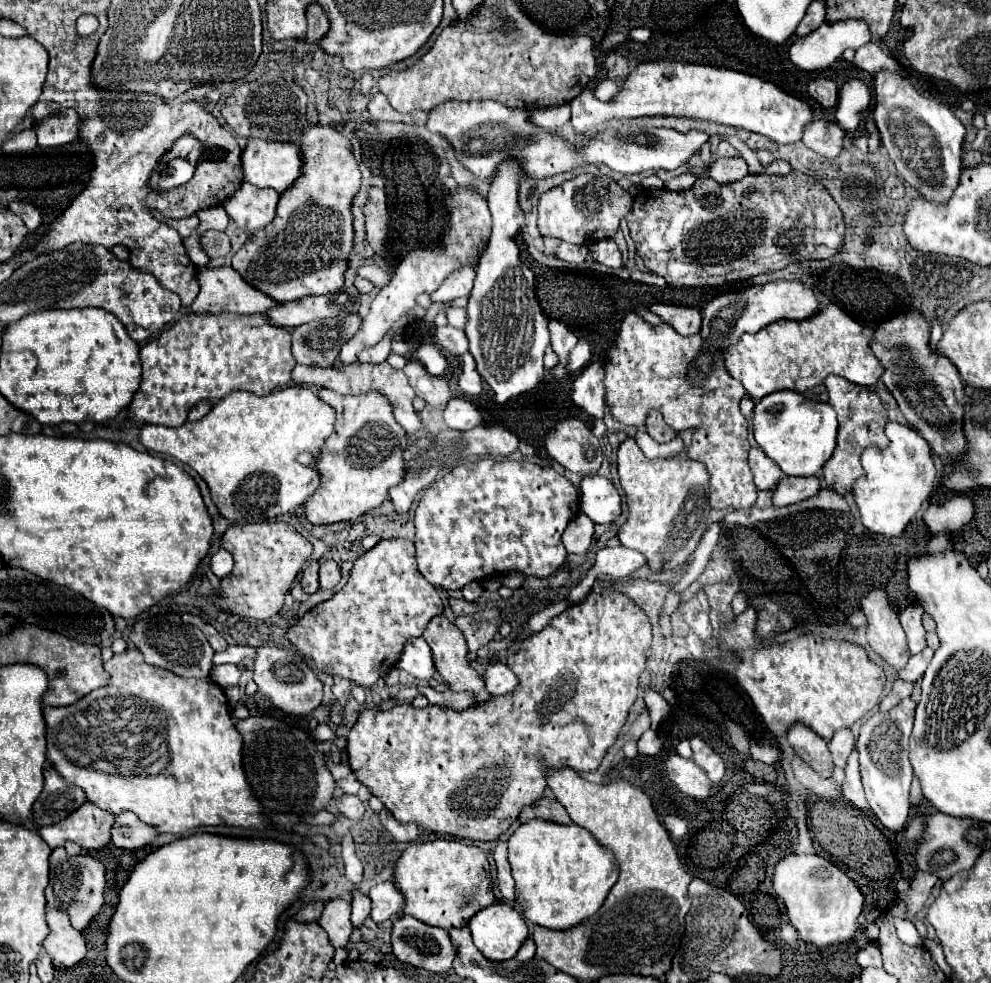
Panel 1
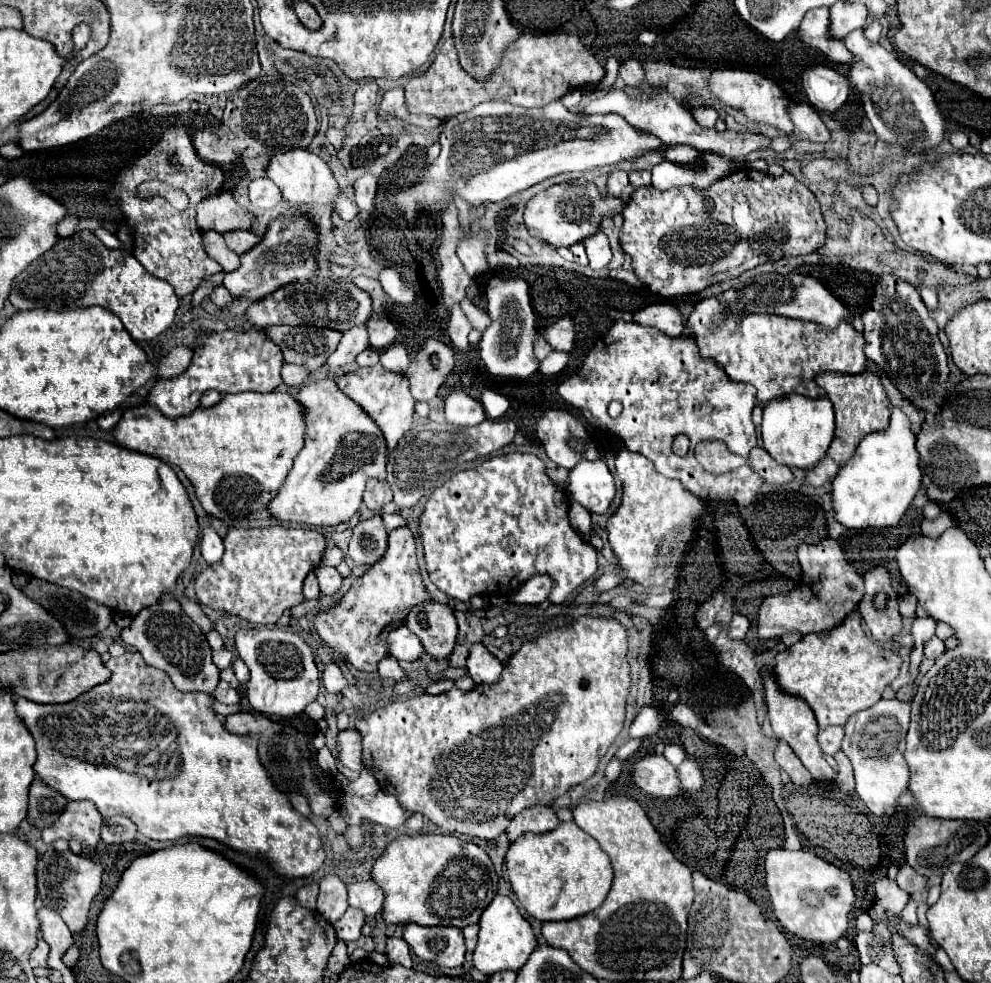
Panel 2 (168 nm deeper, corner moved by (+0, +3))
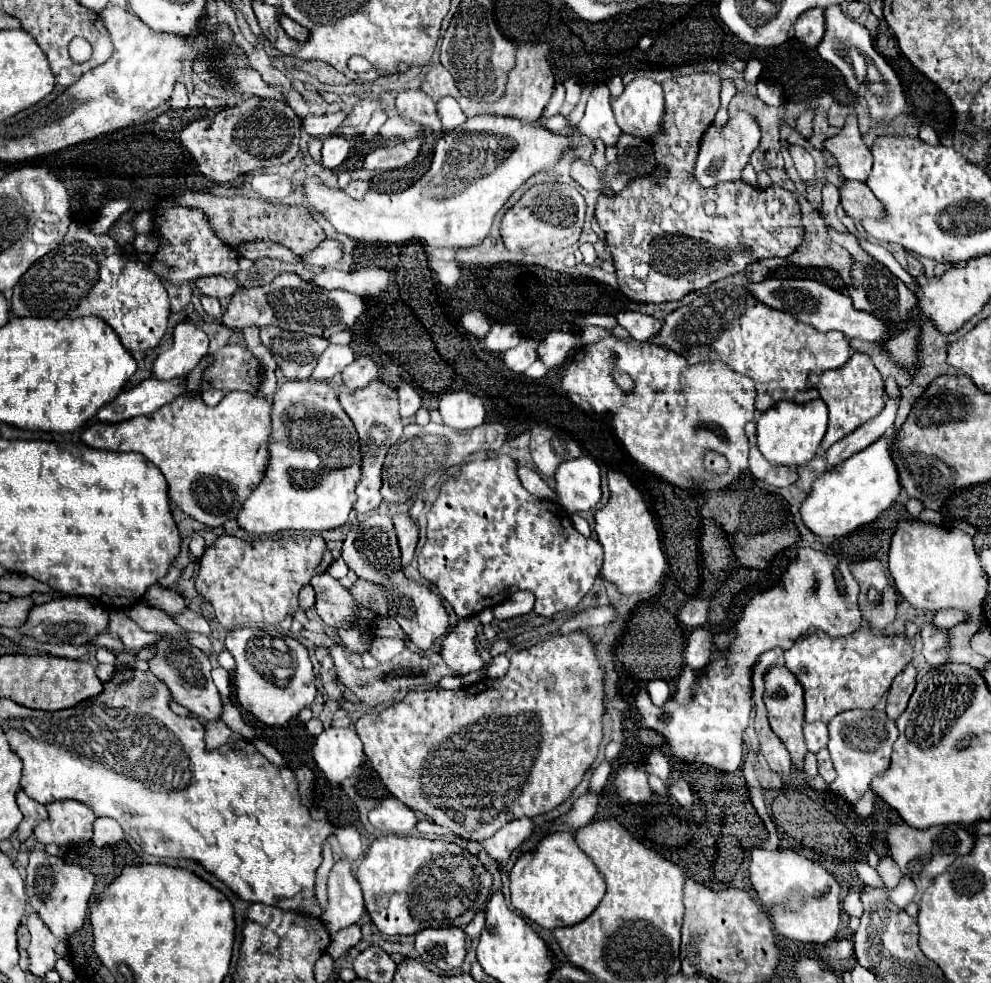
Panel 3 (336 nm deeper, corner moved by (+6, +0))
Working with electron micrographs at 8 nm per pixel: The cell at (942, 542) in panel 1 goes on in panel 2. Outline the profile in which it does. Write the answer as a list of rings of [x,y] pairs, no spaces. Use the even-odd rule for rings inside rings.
[[[942,511],[936,519],[924,519],[924,521],[922,521],[922,533],[928,535],[928,537],[938,537],[938,535],[942,535],[948,527],[952,527],[954,521],[956,520],[950,513]]]

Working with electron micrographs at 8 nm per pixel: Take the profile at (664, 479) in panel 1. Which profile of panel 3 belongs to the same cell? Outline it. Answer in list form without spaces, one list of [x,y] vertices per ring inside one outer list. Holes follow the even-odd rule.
[[[608,472],[610,500],[604,508],[596,512],[594,532],[604,548],[602,576],[618,586],[622,594],[638,594],[650,590],[666,570],[666,558],[660,546],[660,532],[656,528],[654,516],[644,494],[636,484],[622,472]]]

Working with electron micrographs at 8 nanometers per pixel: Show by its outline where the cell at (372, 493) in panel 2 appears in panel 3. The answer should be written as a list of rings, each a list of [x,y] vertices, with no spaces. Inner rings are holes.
[[[372,380],[366,388],[358,388],[358,392],[340,392],[338,394],[342,408],[354,422],[358,436],[360,436],[360,448],[362,448],[362,480],[356,486],[358,500],[354,504],[356,512],[370,512],[376,510],[382,504],[380,496],[380,470],[384,464],[384,456],[388,448],[402,436],[402,420],[400,420],[400,410],[398,410],[398,394],[396,388],[384,384],[382,380]]]

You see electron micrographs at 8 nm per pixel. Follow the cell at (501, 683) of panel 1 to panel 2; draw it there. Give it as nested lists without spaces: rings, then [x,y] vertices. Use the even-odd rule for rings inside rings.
[[[474,643],[470,647],[466,669],[476,683],[494,683],[502,673],[500,661],[482,643]]]

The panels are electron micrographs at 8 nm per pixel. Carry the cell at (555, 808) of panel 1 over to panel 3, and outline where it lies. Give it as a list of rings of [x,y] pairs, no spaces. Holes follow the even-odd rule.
[[[524,816],[524,818],[518,818],[518,820],[512,820],[510,824],[506,824],[504,828],[500,828],[492,838],[488,840],[482,840],[480,844],[484,846],[484,850],[496,860],[496,862],[502,862],[510,856],[510,852],[514,848],[518,848],[524,840],[528,840],[534,832],[534,820]]]

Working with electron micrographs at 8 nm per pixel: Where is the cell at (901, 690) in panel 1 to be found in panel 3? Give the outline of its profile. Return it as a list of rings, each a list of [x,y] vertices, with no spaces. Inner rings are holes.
[[[906,666],[906,668],[894,678],[892,688],[890,688],[890,692],[888,692],[886,714],[888,714],[892,720],[896,720],[896,718],[904,712],[904,708],[906,708],[912,692],[914,692],[914,686],[916,686],[916,668],[914,668],[914,666]]]

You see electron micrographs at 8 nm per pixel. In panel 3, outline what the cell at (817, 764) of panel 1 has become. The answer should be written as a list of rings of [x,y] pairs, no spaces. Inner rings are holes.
[[[772,666],[766,670],[764,674],[764,684],[766,684],[766,692],[764,692],[764,704],[768,708],[768,720],[770,720],[770,726],[772,730],[776,732],[776,736],[784,742],[784,746],[788,748],[790,756],[792,756],[792,762],[796,766],[796,770],[804,776],[806,784],[816,790],[816,792],[822,792],[828,788],[828,784],[824,782],[824,778],[818,774],[818,776],[808,776],[804,772],[804,756],[808,754],[806,750],[806,742],[804,742],[804,734],[802,734],[802,724],[804,724],[804,698],[802,698],[802,686],[798,684],[796,676],[784,668],[784,666]]]

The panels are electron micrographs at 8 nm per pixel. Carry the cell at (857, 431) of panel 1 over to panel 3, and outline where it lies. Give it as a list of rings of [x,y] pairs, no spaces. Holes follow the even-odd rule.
[[[854,352],[852,358],[842,368],[828,370],[822,374],[810,374],[810,378],[816,384],[830,412],[828,432],[822,440],[822,450],[828,450],[834,442],[842,440],[848,432],[854,432],[866,420],[878,416],[878,412],[882,412],[884,408],[884,380],[866,354]]]

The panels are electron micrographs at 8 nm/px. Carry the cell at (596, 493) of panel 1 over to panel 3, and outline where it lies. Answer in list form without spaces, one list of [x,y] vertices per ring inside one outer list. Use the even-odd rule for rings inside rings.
[[[590,456],[564,460],[556,470],[556,494],[566,512],[590,510],[600,504],[600,468]]]

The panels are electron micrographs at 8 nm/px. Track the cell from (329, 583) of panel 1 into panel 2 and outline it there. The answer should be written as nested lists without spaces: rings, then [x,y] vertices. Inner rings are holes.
[[[322,565],[322,567],[318,567],[314,573],[316,573],[316,579],[318,579],[318,583],[320,583],[320,591],[322,591],[324,595],[334,595],[334,593],[340,589],[340,585],[342,585],[342,575],[336,571],[336,567],[326,567],[326,565]]]

